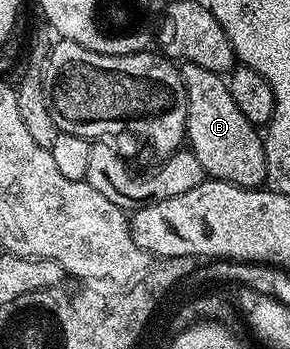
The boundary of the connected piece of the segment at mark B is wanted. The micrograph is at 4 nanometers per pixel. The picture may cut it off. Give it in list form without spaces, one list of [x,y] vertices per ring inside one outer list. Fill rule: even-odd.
[[[181,63],[183,89],[187,89],[187,129],[185,137],[188,150],[203,165],[210,179],[222,179],[236,187],[260,188],[266,182],[267,157],[262,132],[243,117],[229,92],[229,84],[211,69]]]

